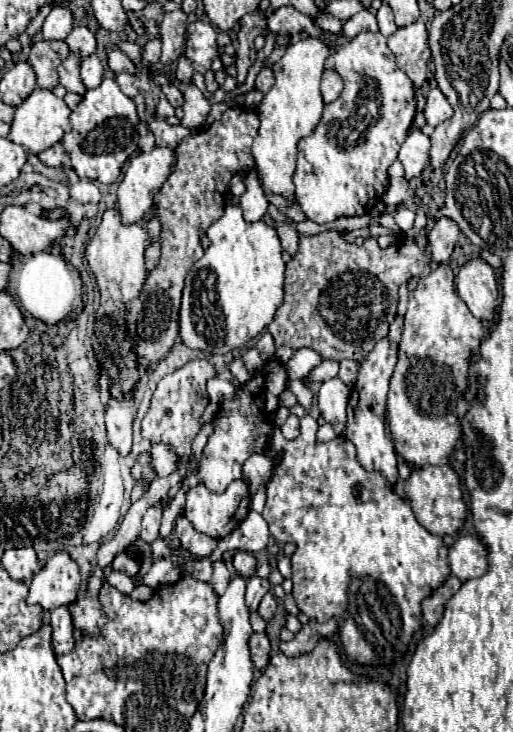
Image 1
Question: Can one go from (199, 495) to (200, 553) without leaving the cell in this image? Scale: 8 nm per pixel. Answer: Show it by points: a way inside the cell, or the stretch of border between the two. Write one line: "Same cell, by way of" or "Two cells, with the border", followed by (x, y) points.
Two cells, with the border (184, 514), (199, 533), (204, 533), (218, 540)

